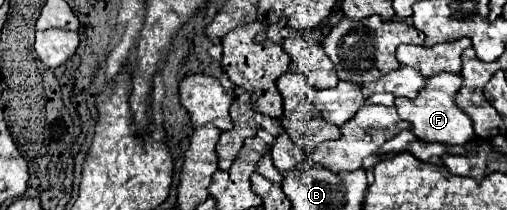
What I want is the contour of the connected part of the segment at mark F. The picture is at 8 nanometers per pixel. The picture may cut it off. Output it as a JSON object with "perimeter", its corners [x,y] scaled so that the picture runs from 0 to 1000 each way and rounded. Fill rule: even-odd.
{"perimeter":[[[870,343],[854,371],[846,371],[846,400],[838,410],[838,429],[826,438],[822,467],[783,467],[779,476],[779,514],[791,552],[791,571],[807,581],[815,600],[815,638],[830,667],[830,676],[870,676],[870,686],[921,686],[925,667],[937,657],[937,619],[933,619],[933,571],[909,533],[909,514],[901,505],[901,448],[905,419],[913,400],[913,362],[909,352],[893,352],[893,343]]]}

